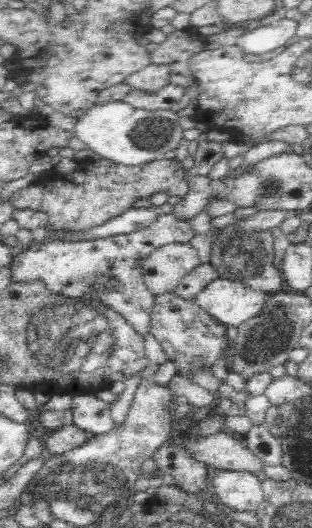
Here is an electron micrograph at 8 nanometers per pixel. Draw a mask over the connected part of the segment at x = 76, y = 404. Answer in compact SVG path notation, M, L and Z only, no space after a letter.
M94 392L74 395L71 407L74 413L73 425L90 436L108 434L115 428L110 406L110 403L94 396Z

